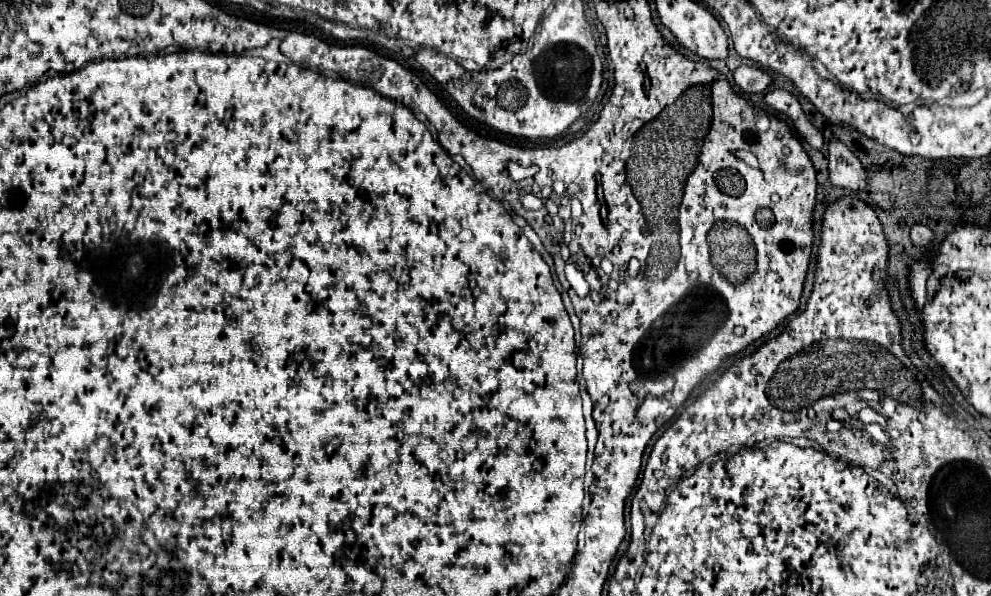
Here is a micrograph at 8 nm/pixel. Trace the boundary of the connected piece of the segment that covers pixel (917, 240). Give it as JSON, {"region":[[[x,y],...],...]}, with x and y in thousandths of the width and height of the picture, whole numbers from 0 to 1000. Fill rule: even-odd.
{"region":[[[923,376],[923,379],[919,383],[919,403],[921,403],[921,409],[935,416],[935,413],[939,413],[941,389],[939,389],[935,379],[931,379],[931,376]]]}

